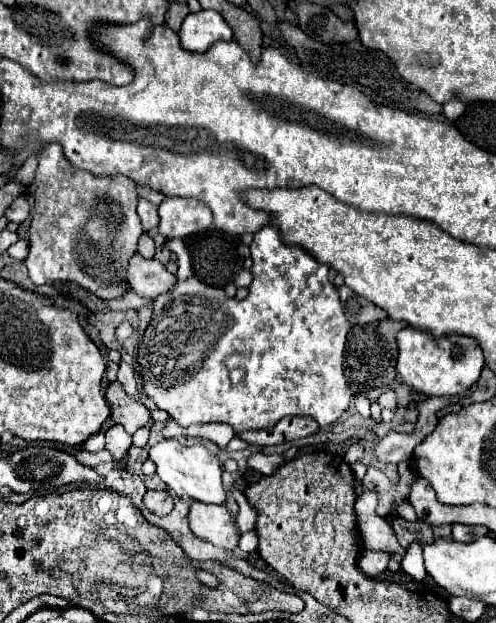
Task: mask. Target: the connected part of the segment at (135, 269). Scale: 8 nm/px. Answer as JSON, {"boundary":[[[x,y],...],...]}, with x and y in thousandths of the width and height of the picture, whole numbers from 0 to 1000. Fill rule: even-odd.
{"boundary":[[[272,409],[256,429],[256,448],[264,464],[300,480],[313,483],[325,470],[341,470],[349,464],[349,454],[357,454],[357,445],[333,432],[321,419],[288,416],[284,409]]]}

